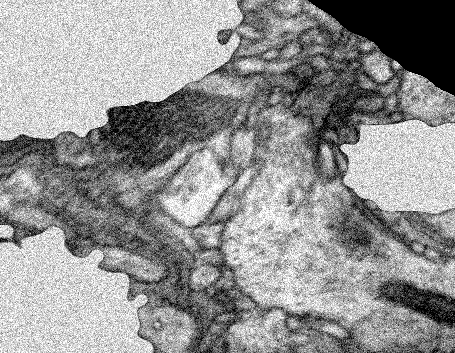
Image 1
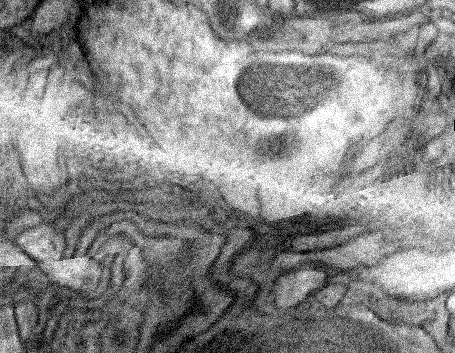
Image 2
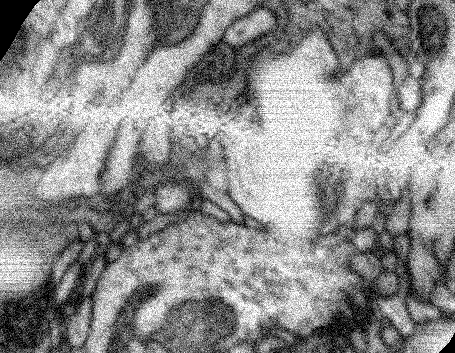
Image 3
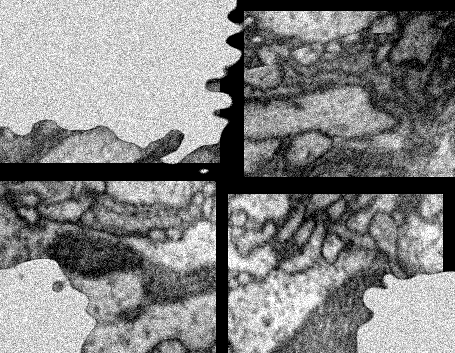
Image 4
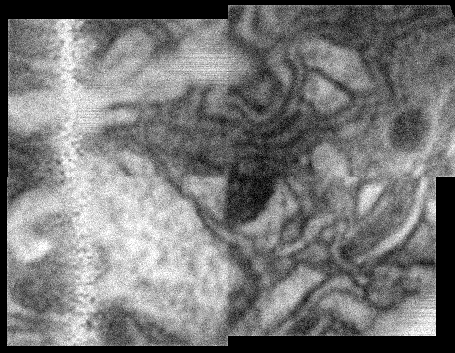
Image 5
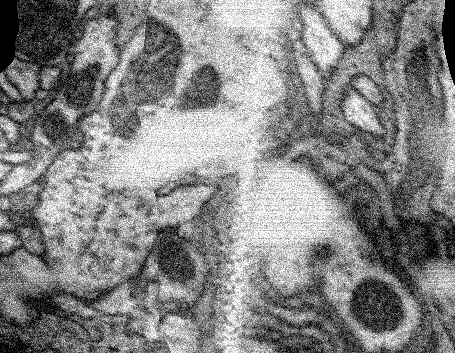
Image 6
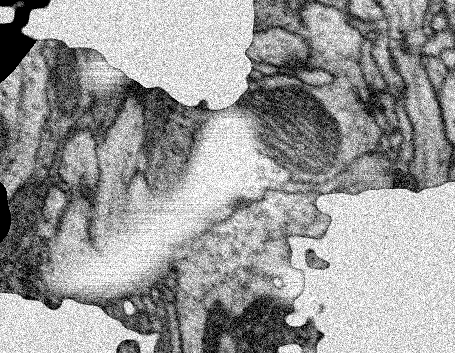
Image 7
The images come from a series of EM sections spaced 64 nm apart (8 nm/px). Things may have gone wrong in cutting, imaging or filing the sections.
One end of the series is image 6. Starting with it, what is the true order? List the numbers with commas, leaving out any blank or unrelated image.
6, 2, 5, 7, 3, 4, 1

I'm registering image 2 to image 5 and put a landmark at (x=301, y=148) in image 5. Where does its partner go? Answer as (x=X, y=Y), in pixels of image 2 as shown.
(x=79, y=201)

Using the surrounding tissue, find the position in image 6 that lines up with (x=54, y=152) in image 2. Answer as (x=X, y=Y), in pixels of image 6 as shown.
(x=188, y=330)

